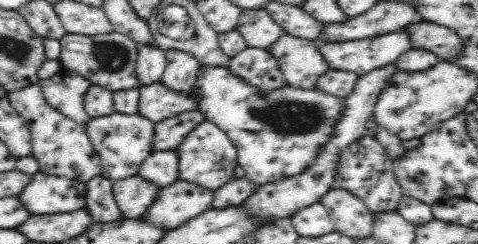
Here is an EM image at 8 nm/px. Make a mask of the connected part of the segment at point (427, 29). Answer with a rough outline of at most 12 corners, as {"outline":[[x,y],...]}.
{"outline":[[420,19],[406,25],[412,48],[440,59],[462,47],[456,30]]}

